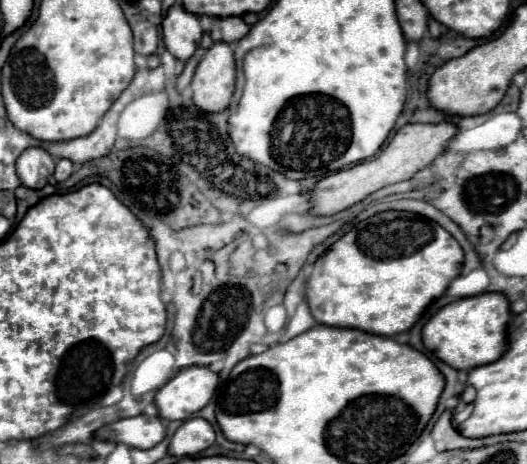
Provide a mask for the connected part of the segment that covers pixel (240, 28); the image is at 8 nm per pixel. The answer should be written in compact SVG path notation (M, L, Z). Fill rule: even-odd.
M227 16L227 18L213 18L211 38L213 42L235 42L247 34L249 26L239 16Z

